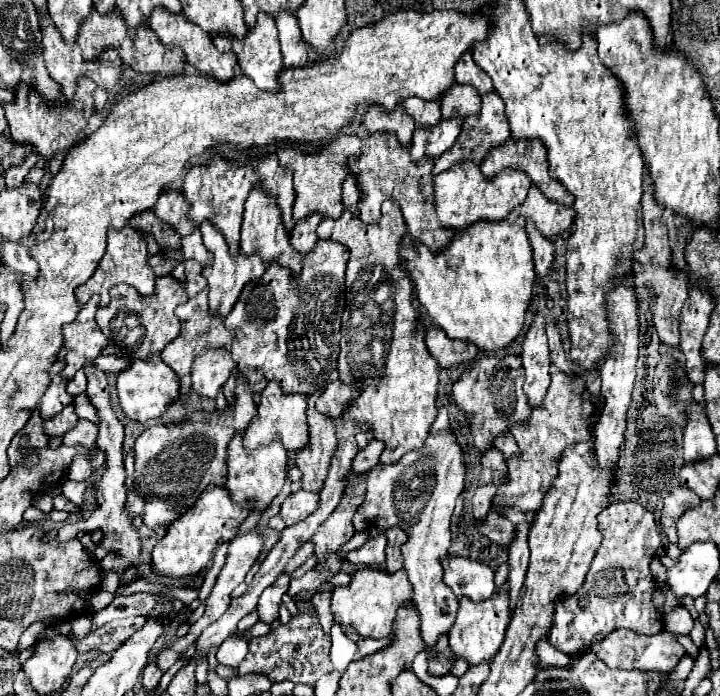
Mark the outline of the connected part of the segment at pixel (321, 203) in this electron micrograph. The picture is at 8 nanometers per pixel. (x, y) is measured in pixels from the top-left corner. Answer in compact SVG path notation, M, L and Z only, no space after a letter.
M342 135L334 139L328 147L322 147L312 153L302 153L294 147L280 147L278 159L280 165L294 169L294 191L296 191L296 203L294 203L294 219L300 221L308 217L310 213L320 213L322 217L340 217L344 211L344 205L340 201L340 185L344 177L348 177L348 159L360 155L362 141L356 135Z

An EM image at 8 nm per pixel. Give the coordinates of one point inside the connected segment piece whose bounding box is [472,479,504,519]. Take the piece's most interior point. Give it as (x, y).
(482, 501)

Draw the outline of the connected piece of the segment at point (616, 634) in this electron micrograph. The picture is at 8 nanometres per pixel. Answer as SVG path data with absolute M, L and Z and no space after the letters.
M616 629L612 631L604 641L594 645L590 651L594 651L610 669L636 669L636 671L658 671L658 673L670 673L684 657L684 647L676 641L676 637L668 631L662 631L658 635L638 635L628 629Z

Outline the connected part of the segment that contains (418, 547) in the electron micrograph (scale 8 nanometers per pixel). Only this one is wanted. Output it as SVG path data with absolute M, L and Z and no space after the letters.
M448 427L444 431L432 431L422 449L408 451L394 465L378 465L368 471L366 477L366 499L358 509L370 523L380 531L388 527L404 529L410 539L402 545L404 569L410 583L414 585L414 607L420 615L420 637L426 643L426 649L432 649L438 643L440 635L446 635L454 623L458 599L442 583L442 565L440 561L448 555L450 547L450 521L458 495L464 491L464 473L466 473L466 441L458 437L462 427Z

